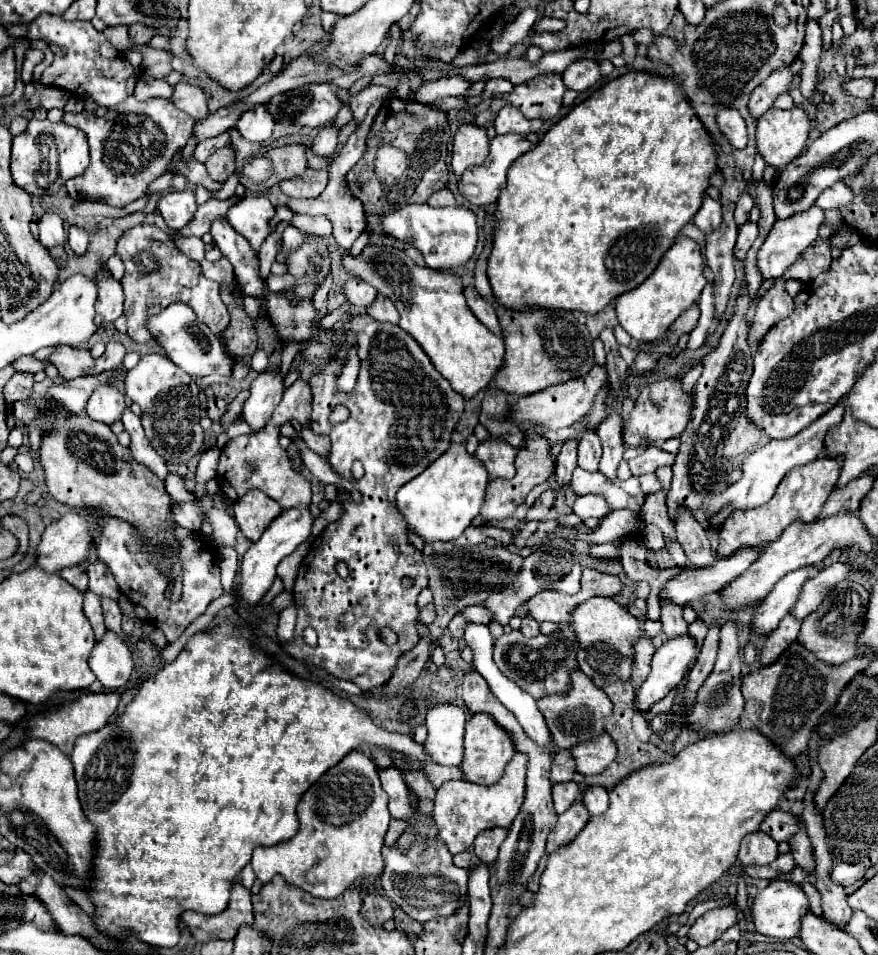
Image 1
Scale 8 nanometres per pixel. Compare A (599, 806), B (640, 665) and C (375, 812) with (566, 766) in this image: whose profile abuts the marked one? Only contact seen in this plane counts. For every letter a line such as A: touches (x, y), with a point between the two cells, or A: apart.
A: apart
B: apart
C: apart

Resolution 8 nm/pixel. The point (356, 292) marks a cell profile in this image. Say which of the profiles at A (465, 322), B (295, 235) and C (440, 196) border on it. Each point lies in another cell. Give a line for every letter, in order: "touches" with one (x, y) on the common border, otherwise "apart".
A: touches (368, 283)
B: apart
C: apart

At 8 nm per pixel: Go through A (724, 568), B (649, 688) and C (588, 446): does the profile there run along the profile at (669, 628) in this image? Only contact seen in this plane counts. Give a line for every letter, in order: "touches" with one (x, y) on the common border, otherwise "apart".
A: touches (672, 603)
B: touches (678, 634)
C: apart

